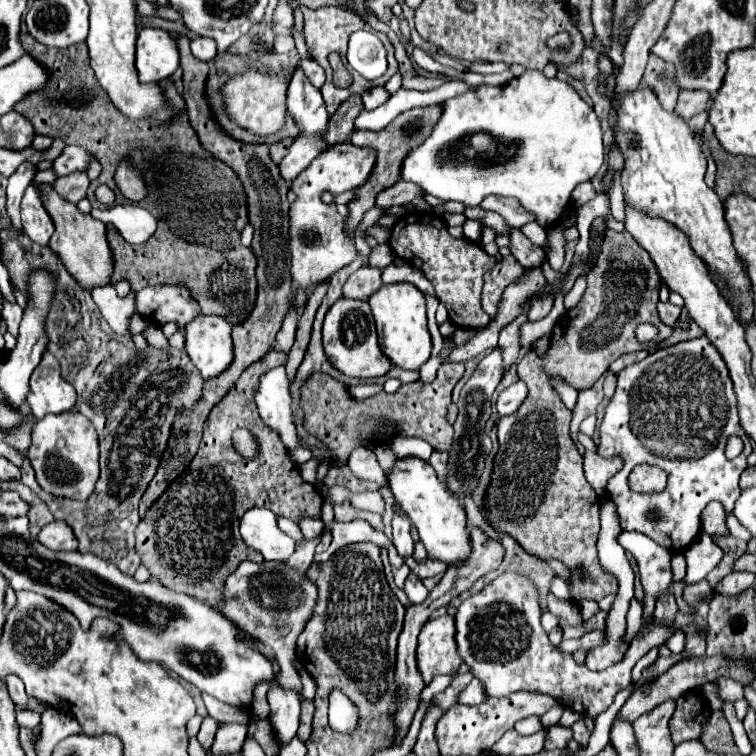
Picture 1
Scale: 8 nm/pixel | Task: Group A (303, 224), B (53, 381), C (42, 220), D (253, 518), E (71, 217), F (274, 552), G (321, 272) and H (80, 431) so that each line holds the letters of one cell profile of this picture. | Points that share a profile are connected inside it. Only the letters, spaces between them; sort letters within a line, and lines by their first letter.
A G
B
C
D F
E
H

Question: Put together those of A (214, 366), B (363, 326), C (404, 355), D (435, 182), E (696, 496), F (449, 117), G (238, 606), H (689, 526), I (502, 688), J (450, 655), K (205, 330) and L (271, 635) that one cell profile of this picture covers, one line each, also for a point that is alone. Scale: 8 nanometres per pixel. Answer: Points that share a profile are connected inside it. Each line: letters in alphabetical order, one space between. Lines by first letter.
A K
B
C
D F
E H
G L
I
J

